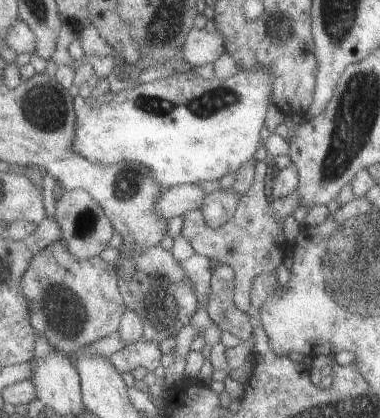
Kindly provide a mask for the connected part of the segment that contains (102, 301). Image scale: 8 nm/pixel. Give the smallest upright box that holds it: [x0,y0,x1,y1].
[23,239,130,354]

